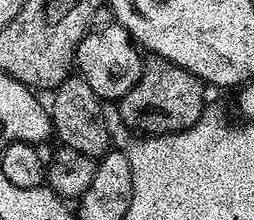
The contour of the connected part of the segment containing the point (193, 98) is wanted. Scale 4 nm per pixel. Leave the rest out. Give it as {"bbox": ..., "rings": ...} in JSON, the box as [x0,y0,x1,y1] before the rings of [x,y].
{"bbox":[119,58,206,136],"rings":[[[160,58],[144,61],[141,80],[119,101],[121,120],[129,128],[138,128],[138,133],[150,136],[170,136],[172,132],[182,132],[204,114],[206,85],[195,74],[175,66]]]}

